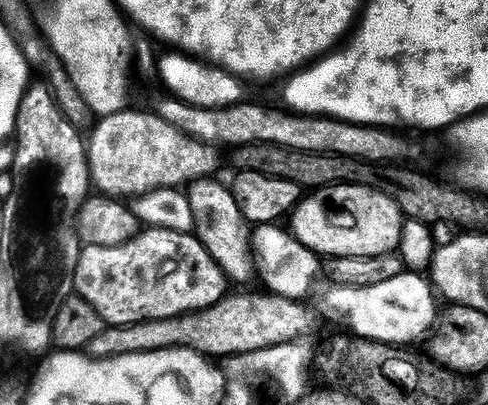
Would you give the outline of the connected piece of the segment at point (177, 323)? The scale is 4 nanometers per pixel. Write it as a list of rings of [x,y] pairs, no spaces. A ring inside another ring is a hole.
[[[249,292],[230,293],[216,302],[211,308],[197,314],[185,314],[182,318],[168,318],[163,322],[144,322],[135,326],[109,326],[96,340],[91,340],[87,348],[88,357],[92,359],[118,358],[132,354],[146,354],[160,350],[197,350],[213,360],[224,360],[235,354],[251,353],[257,349],[269,349],[275,345],[287,345],[297,339],[306,339],[317,326],[317,318],[302,301],[283,299],[270,292],[262,292],[254,297]]]

